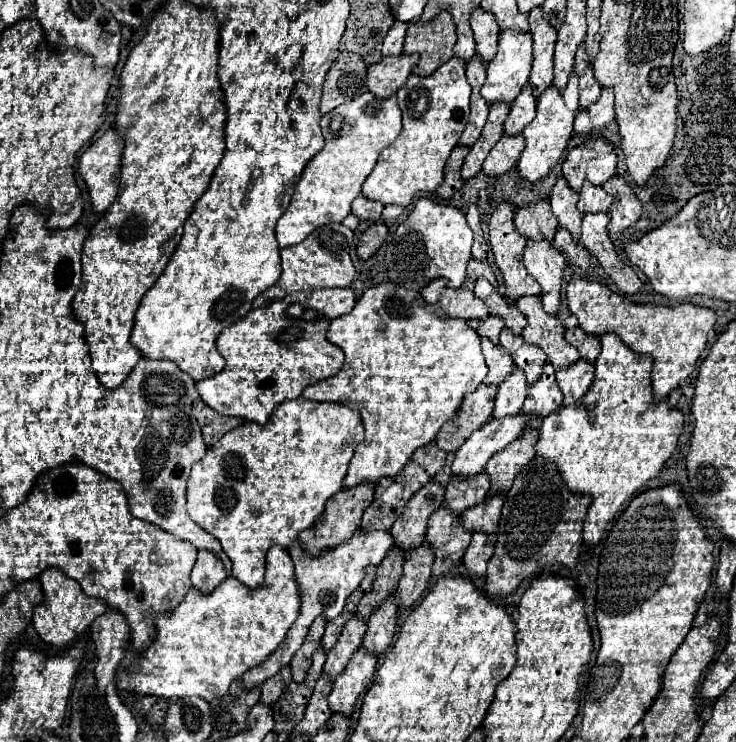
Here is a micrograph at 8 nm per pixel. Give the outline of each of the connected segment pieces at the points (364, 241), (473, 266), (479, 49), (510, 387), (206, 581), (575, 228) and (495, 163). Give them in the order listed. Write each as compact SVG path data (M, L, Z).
M382 222L372 224L368 230L364 230L364 232L360 234L358 246L356 246L356 254L358 254L362 260L368 260L368 258L382 246L382 242L386 240L386 234L388 234L386 224L382 224Z
M470 260L470 262L468 262L468 278L470 278L472 282L476 282L476 278L486 278L488 282L496 284L496 276L494 276L494 272L490 270L490 266L484 264L484 262L476 262L476 260Z
M478 8L472 18L470 18L472 30L474 30L474 40L476 40L476 54L480 56L480 60L492 62L494 54L496 54L496 46L498 46L498 24L494 22L494 16L484 12L482 8Z
M514 370L504 380L504 384L498 388L496 406L494 406L492 416L496 420L500 420L500 418L506 418L506 416L520 414L522 404L524 404L524 398L526 398L526 388L528 388L526 376L520 370Z
M198 550L198 560L192 570L192 586L200 592L212 592L226 578L222 562L208 550Z
M560 176L552 188L552 196L550 196L550 206L552 206L552 214L558 220L560 228L566 228L572 238L576 240L576 244L580 242L580 226L582 226L582 214L576 208L578 202L578 194L574 190L568 188L566 180Z
M504 134L490 150L490 154L482 166L482 172L488 176L500 176L500 174L512 170L518 162L522 150L524 150L522 134L518 134L518 136Z

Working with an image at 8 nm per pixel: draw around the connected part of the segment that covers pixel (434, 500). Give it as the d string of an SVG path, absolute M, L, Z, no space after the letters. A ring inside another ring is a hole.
M436 482L422 486L406 504L402 516L394 522L390 534L394 536L396 546L406 554L426 540L426 522L444 502L444 488Z

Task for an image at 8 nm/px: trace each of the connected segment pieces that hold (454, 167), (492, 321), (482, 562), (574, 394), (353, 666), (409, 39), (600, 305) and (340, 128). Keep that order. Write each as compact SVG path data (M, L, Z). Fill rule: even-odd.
M456 146L452 150L452 154L450 154L446 166L444 166L444 182L434 192L436 196L440 196L440 198L446 200L446 198L452 198L460 190L460 186L464 184L464 180L460 176L460 168L462 168L462 162L464 162L466 154L468 154L468 148L466 146Z
M490 316L486 322L476 322L474 324L474 330L480 334L480 336L486 336L492 344L498 346L498 334L500 330L504 328L504 320L498 318L498 316Z
M482 532L472 534L472 542L464 554L464 568L476 578L482 578L486 574L486 564L494 554L494 542L494 536L484 536Z
M580 358L570 368L556 372L556 380L564 394L564 404L576 404L594 382L594 366Z
M362 646L358 652L354 652L354 656L350 658L350 664L344 668L344 672L332 684L332 692L328 698L332 712L352 716L358 696L364 692L364 688L368 686L374 670L376 670L376 662L378 662L378 658L368 654Z
M440 12L434 20L422 26L408 26L404 40L404 54L420 54L420 62L412 68L416 76L430 76L454 54L456 26L448 12Z
M572 276L566 288L566 300L570 312L578 318L580 328L590 336L604 336L614 332L628 348L638 354L650 354L654 358L652 368L652 390L656 402L670 396L674 388L680 386L696 370L696 362L702 356L708 340L708 332L716 324L716 314L710 308L696 304L678 306L654 306L654 304L632 304L610 288Z
M366 92L356 102L338 106L332 112L322 116L322 134L326 146L308 162L302 172L300 182L296 184L294 196L288 210L282 214L276 226L276 240L280 248L300 244L310 232L318 226L330 222L342 222L350 214L352 200L360 194L360 188L366 176L372 172L378 154L388 148L402 130L402 116L396 102L396 96L380 100ZM366 106L374 106L374 114L366 114Z

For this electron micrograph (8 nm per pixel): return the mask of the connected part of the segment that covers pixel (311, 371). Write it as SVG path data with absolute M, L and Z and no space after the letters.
M322 288L322 290L312 290L312 292L288 294L286 298L276 300L270 306L252 310L240 322L222 330L222 334L218 336L216 346L218 346L218 352L222 354L222 358L226 360L226 366L216 376L196 382L196 390L200 392L200 398L212 410L216 410L220 414L236 416L246 422L266 424L268 418L272 416L272 412L284 400L300 398L302 390L308 384L326 380L328 376L334 376L336 370L340 370L344 366L344 352L326 340L326 330L332 320L336 320L344 314L350 314L354 304L356 304L356 296L350 288Z

